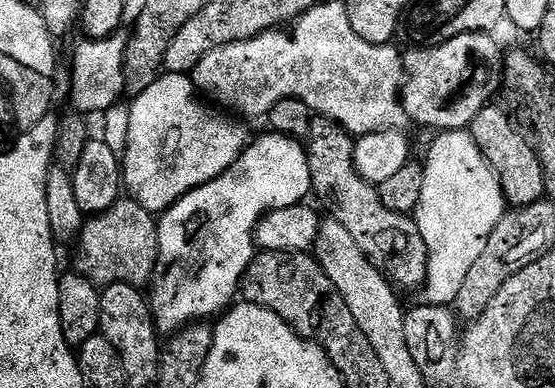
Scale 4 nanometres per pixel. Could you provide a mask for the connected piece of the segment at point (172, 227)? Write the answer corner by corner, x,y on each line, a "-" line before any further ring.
266,131
263,137
258,137
255,141
253,138
247,144
228,171
196,187
161,214
158,221
158,262
152,288
148,293
154,324
157,325
159,334
173,335
188,325
206,323
211,320
209,317
217,318
225,314
239,296
242,277
254,258
254,229
258,226
258,220
277,209
303,204
307,200
306,196
311,196
311,183
307,146
301,140

